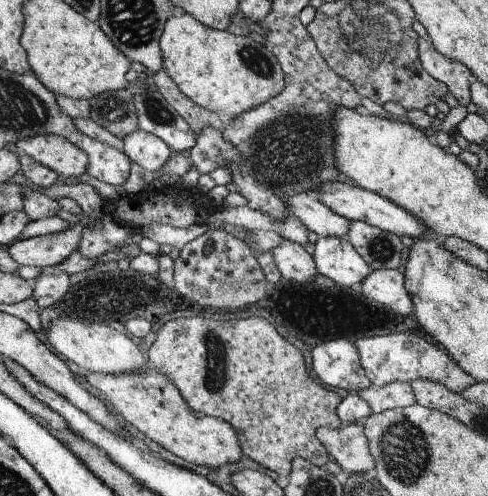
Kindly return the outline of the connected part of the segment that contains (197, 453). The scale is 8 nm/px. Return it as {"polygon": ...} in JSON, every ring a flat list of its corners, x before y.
{"polygon":[[153,367,136,374,90,372,85,373,83,380,95,387,96,392,100,393,99,399,111,403,126,423,131,423,143,435,147,435,181,459,196,463,197,466,207,466,208,469,235,464,241,459,242,449,236,429,224,419,194,410,177,386]]}

